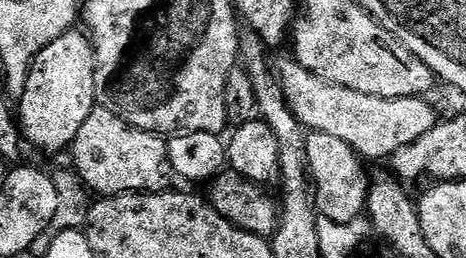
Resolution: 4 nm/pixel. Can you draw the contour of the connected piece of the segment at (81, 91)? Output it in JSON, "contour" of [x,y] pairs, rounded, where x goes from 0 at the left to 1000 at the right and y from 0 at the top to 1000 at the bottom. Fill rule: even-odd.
{"contour":[[[182,120],[142,124],[73,217],[56,291],[52,364],[36,403],[34,465],[62,570],[67,558],[90,589],[133,589],[157,562],[163,519],[172,519],[172,488],[180,488],[206,411],[202,225]]]}

